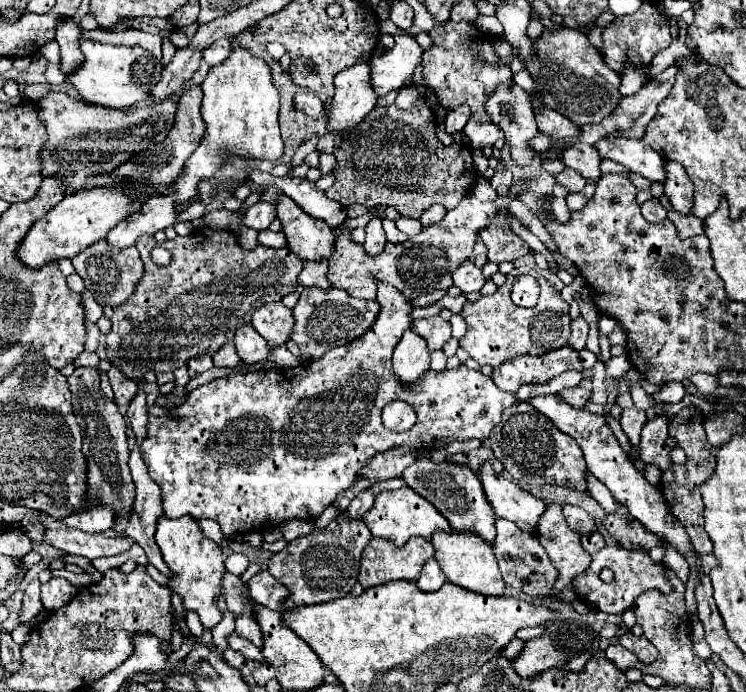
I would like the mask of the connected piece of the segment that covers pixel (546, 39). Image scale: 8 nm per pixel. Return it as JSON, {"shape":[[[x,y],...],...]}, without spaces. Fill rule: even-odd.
{"shape":[[[544,30],[536,40],[536,58],[528,64],[528,72],[534,76],[534,82],[544,96],[544,104],[564,114],[576,126],[602,122],[624,98],[618,92],[620,74],[608,68],[586,34],[578,30]]]}

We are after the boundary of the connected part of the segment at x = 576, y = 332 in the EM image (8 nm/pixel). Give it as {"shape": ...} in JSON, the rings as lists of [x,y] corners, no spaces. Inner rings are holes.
{"shape":[[[576,318],[576,320],[572,320],[572,336],[570,336],[570,340],[568,340],[568,346],[572,348],[572,350],[584,350],[586,348],[586,340],[588,340],[588,324],[586,324],[586,320],[584,318]]]}

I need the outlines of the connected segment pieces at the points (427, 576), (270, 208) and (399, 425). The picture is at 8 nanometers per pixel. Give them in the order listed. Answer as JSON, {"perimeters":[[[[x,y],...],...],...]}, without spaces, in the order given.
{"perimeters":[[[[430,558],[426,564],[424,564],[424,568],[422,568],[422,574],[420,574],[420,578],[418,578],[418,586],[420,586],[420,590],[424,590],[424,592],[434,592],[434,590],[438,590],[442,584],[444,584],[444,572],[442,572],[442,568],[440,568],[440,564],[438,564],[438,560],[436,558]]],[[[258,202],[254,206],[250,206],[242,218],[242,222],[254,230],[266,230],[272,220],[276,218],[276,208],[274,204],[268,202]]],[[[392,400],[382,410],[384,426],[395,432],[404,432],[411,429],[417,422],[416,412],[408,402]]]]}

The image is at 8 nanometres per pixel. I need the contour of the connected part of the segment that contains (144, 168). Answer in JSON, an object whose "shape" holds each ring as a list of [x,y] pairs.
{"shape":[[[200,84],[184,86],[182,92],[180,92],[180,104],[178,104],[178,112],[176,112],[176,126],[170,130],[164,144],[162,146],[150,146],[150,148],[146,148],[146,152],[144,150],[138,152],[136,156],[132,156],[132,160],[128,160],[124,166],[120,166],[120,170],[116,170],[116,174],[100,174],[100,176],[88,178],[88,186],[110,186],[120,176],[148,178],[148,182],[154,182],[154,186],[172,184],[178,178],[184,162],[198,148],[198,144],[200,144],[200,140],[204,136],[206,126],[204,126],[204,120],[200,116],[200,104],[202,104]]]}

